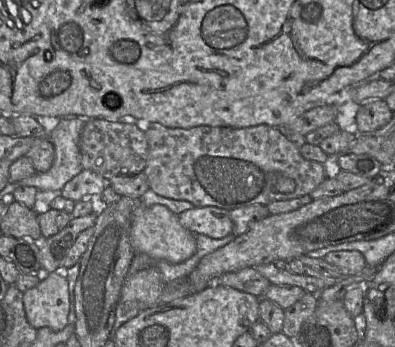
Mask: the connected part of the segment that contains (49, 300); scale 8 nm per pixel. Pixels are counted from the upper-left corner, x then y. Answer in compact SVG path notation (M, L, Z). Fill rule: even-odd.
M57 270L46 274L35 287L23 293L23 303L26 318L35 329L64 329L69 324L70 311L66 272Z

